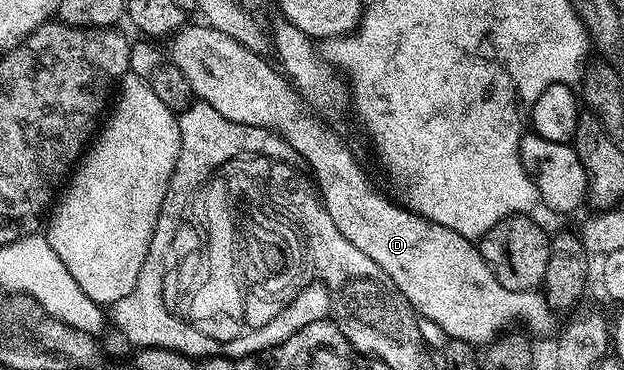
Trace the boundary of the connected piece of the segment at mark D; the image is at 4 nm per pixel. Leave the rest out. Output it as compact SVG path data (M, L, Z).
M183 24L169 38L168 52L180 67L184 79L188 79L188 87L192 87L195 98L201 104L220 111L224 119L241 125L252 125L259 131L265 131L271 125L282 132L282 137L310 164L309 172L312 174L313 184L316 186L317 196L322 205L332 215L332 223L336 223L336 231L352 243L352 247L360 247L372 263L380 266L380 271L396 283L400 295L408 299L408 303L423 321L436 323L446 332L447 338L452 341L463 341L475 347L485 347L511 327L524 327L534 329L537 325L546 325L550 321L552 308L541 292L525 289L524 291L508 291L496 279L493 269L482 257L475 242L469 241L449 225L432 223L418 213L411 213L401 204L389 201L380 193L376 193L365 173L358 166L349 149L341 139L328 129L315 110L304 100L301 93L290 84L289 80L273 64L269 65L261 56L261 52L244 47L244 43L236 43L224 31L216 31L211 25Z

